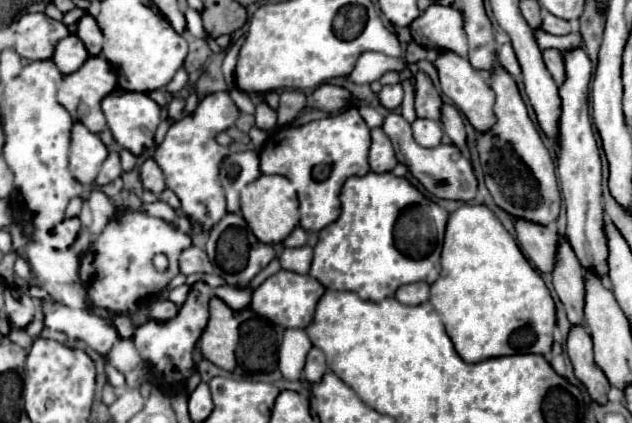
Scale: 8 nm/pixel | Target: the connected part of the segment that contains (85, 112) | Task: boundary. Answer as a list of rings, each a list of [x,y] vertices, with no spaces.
[[[91,55],[77,71],[73,71],[73,73],[69,73],[69,75],[63,77],[63,83],[59,87],[57,99],[69,111],[69,115],[73,117],[73,121],[83,123],[91,133],[101,133],[107,127],[105,115],[101,111],[101,99],[105,95],[109,95],[115,87],[117,87],[117,75],[113,73],[113,69],[107,63],[107,59]]]

